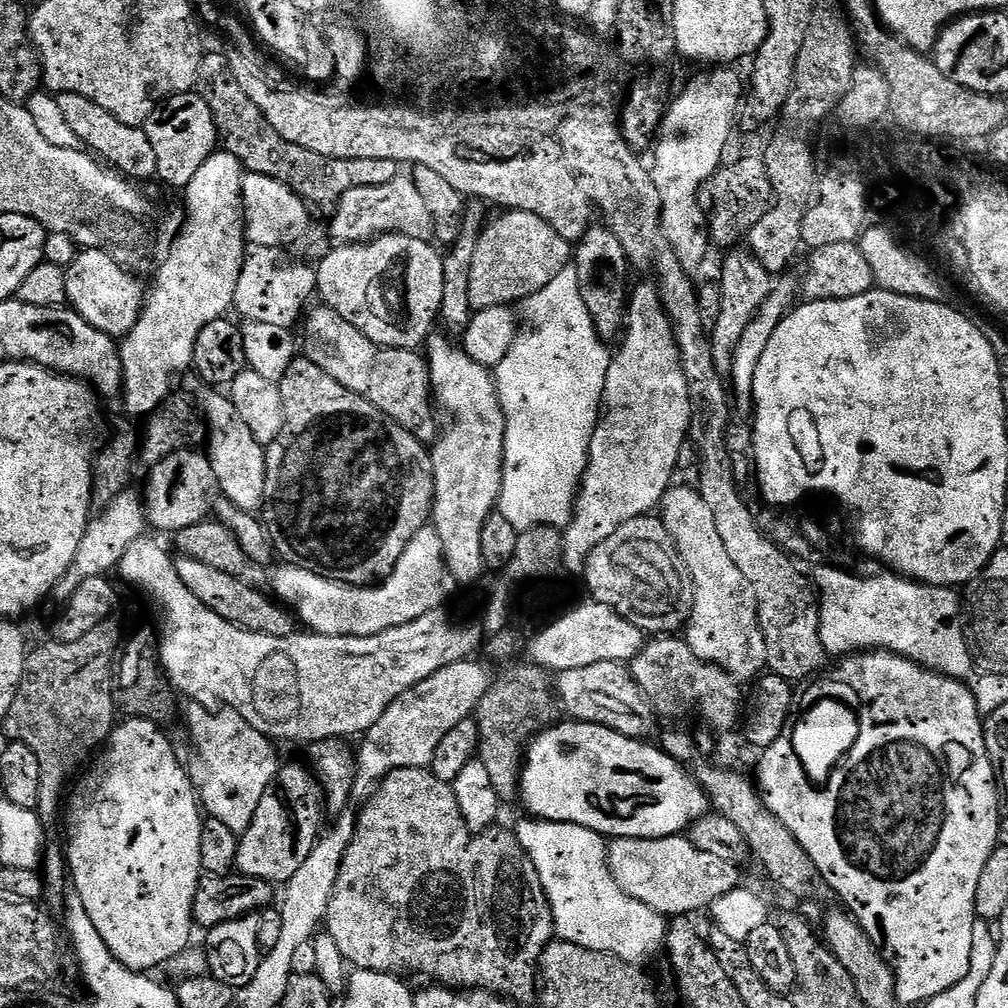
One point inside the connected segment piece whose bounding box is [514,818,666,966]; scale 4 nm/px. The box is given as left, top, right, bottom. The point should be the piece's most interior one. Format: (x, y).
(589, 909)

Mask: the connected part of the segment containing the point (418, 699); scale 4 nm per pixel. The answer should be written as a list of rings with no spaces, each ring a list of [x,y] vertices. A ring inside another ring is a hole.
[[[469,658],[438,670],[438,674],[426,678],[426,682],[414,686],[406,694],[399,696],[388,707],[386,714],[382,714],[382,718],[378,718],[378,722],[374,722],[371,730],[363,733],[362,739],[359,741],[359,743],[361,742],[360,748],[358,744],[356,781],[352,783],[353,801],[367,801],[376,791],[380,781],[394,770],[428,768],[431,765],[434,750],[438,750],[438,742],[442,742],[442,738],[446,738],[446,734],[452,727],[458,726],[458,722],[469,719],[475,713],[477,705],[480,704],[480,699],[484,697],[486,690],[492,685],[493,673],[488,673],[482,665],[475,664],[476,662],[475,659]]]

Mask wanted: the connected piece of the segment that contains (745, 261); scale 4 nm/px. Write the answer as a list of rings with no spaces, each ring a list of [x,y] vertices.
[[[732,250],[727,253],[724,265],[720,268],[718,281],[722,290],[722,312],[718,317],[718,324],[710,332],[712,353],[714,354],[714,366],[722,374],[732,371],[732,355],[736,350],[738,338],[742,338],[742,330],[758,314],[762,302],[772,293],[774,276],[764,268],[762,261],[752,252]]]

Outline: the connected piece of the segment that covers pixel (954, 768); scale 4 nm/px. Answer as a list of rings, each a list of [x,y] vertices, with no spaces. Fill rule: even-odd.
[[[869,650],[869,651],[866,651],[866,652],[858,652],[858,653],[855,653],[855,654],[849,654],[849,655],[847,655],[847,656],[845,656],[845,657],[843,657],[843,659],[841,659],[841,660],[840,660],[840,661],[839,661],[839,663],[837,663],[837,664],[840,664],[840,665],[838,665],[838,666],[837,666],[837,668],[836,668],[836,676],[837,676],[837,678],[838,678],[838,679],[840,679],[840,680],[852,680],[852,692],[853,692],[853,694],[854,694],[854,695],[856,695],[856,700],[857,700],[857,702],[858,702],[858,703],[860,703],[860,729],[858,729],[858,730],[857,730],[857,732],[856,732],[856,741],[854,741],[854,742],[853,742],[853,744],[852,744],[852,745],[850,745],[850,746],[849,746],[849,748],[848,748],[848,711],[850,711],[850,710],[851,710],[851,708],[852,708],[852,692],[851,692],[851,690],[850,690],[850,689],[848,689],[848,688],[847,688],[847,686],[846,686],[846,685],[844,685],[844,684],[843,684],[843,682],[842,682],[842,681],[840,681],[840,680],[820,680],[820,679],[817,679],[817,680],[816,680],[816,681],[815,681],[815,682],[812,682],[812,683],[816,683],[816,682],[817,682],[817,684],[812,684],[812,683],[809,683],[809,684],[808,684],[808,685],[807,685],[807,687],[808,687],[808,686],[809,686],[809,688],[808,688],[808,689],[806,689],[806,690],[805,690],[805,692],[804,692],[804,700],[805,700],[805,702],[806,702],[806,703],[808,703],[808,704],[812,704],[812,705],[810,705],[810,706],[809,706],[809,708],[808,708],[808,709],[806,709],[806,710],[805,710],[805,712],[800,712],[800,711],[797,711],[797,712],[796,712],[796,713],[795,713],[795,715],[793,715],[793,716],[792,716],[792,717],[791,717],[791,719],[789,719],[789,721],[788,721],[788,725],[787,725],[787,726],[785,726],[785,727],[784,727],[784,729],[783,729],[783,730],[782,730],[782,734],[781,734],[781,735],[780,735],[780,736],[779,736],[779,737],[778,737],[778,739],[777,739],[777,740],[776,740],[776,743],[775,743],[775,747],[776,747],[776,748],[777,748],[777,749],[779,749],[779,748],[780,748],[780,752],[781,752],[781,754],[782,754],[782,755],[784,755],[784,756],[785,756],[785,760],[784,760],[784,768],[785,768],[785,770],[786,770],[786,771],[788,771],[788,784],[789,784],[789,786],[790,786],[790,787],[792,787],[792,789],[790,789],[790,790],[789,790],[789,792],[767,792],[767,791],[765,791],[765,792],[764,792],[764,793],[763,793],[763,797],[764,797],[764,805],[765,805],[765,806],[767,806],[767,807],[768,807],[768,809],[769,809],[769,810],[770,810],[770,814],[774,814],[774,818],[778,818],[778,822],[782,822],[782,826],[786,826],[786,830],[790,830],[790,834],[794,834],[794,838],[798,838],[798,842],[799,842],[799,843],[800,843],[800,845],[801,845],[801,846],[802,846],[802,850],[806,850],[806,854],[810,854],[810,862],[814,862],[814,866],[816,866],[816,867],[817,867],[817,870],[818,870],[818,874],[819,874],[819,875],[820,875],[820,876],[821,876],[821,878],[822,878],[822,879],[824,879],[824,880],[825,880],[825,882],[826,882],[826,884],[827,884],[827,885],[828,885],[828,887],[829,887],[829,889],[830,889],[830,892],[831,892],[831,895],[832,895],[832,896],[834,896],[834,895],[836,895],[836,896],[837,896],[837,898],[838,898],[838,899],[840,899],[840,900],[841,900],[841,902],[842,902],[842,903],[844,903],[844,904],[845,904],[845,905],[844,905],[844,904],[841,904],[841,905],[843,905],[843,907],[844,907],[844,908],[845,908],[845,909],[847,909],[847,911],[848,911],[848,912],[849,912],[849,913],[850,913],[850,914],[851,914],[851,916],[853,916],[853,918],[854,918],[854,919],[855,919],[855,920],[857,920],[857,922],[858,922],[858,923],[859,923],[859,924],[860,924],[860,925],[861,925],[861,926],[862,926],[862,930],[866,930],[866,934],[867,934],[867,935],[868,935],[868,937],[869,937],[869,938],[871,938],[871,939],[872,939],[872,940],[873,940],[873,942],[874,942],[874,943],[876,943],[876,946],[877,946],[877,948],[879,948],[879,949],[880,949],[880,951],[881,951],[881,952],[883,952],[883,953],[884,953],[884,958],[885,958],[885,960],[887,960],[887,961],[888,961],[888,964],[889,964],[889,966],[890,966],[890,967],[891,967],[891,968],[892,968],[892,972],[893,972],[893,974],[894,974],[894,975],[895,975],[895,976],[896,976],[896,999],[897,999],[897,1001],[899,1001],[899,1003],[900,1003],[900,1004],[901,1004],[901,1005],[904,1005],[904,1004],[920,1004],[920,1003],[921,1003],[921,1004],[920,1004],[920,1005],[923,1005],[923,1004],[924,1004],[924,1003],[925,1003],[925,1002],[927,1002],[927,1001],[930,1001],[930,1000],[932,1000],[932,999],[934,999],[934,998],[935,998],[935,996],[937,996],[937,995],[938,995],[938,994],[946,994],[946,990],[950,990],[950,986],[958,986],[958,982],[962,982],[962,978],[966,978],[966,974],[967,974],[967,973],[968,973],[968,972],[969,972],[969,970],[970,970],[970,954],[971,954],[971,953],[972,953],[972,951],[973,951],[973,950],[974,950],[974,922],[975,922],[975,921],[976,921],[976,920],[977,920],[977,919],[978,919],[978,917],[977,917],[977,915],[976,915],[976,911],[975,911],[975,910],[974,910],[974,894],[975,894],[975,892],[977,892],[977,890],[978,890],[978,878],[979,878],[979,876],[980,876],[980,875],[981,875],[981,874],[982,874],[982,870],[983,870],[983,869],[984,869],[984,867],[986,867],[986,861],[987,861],[987,860],[989,860],[989,858],[990,858],[990,854],[994,854],[994,850],[995,850],[995,849],[996,849],[996,848],[997,848],[997,847],[998,847],[998,845],[999,845],[999,844],[1000,844],[1000,843],[1001,843],[1001,840],[1000,840],[1000,823],[1002,823],[1002,817],[1001,817],[1001,815],[1000,815],[1000,795],[999,795],[999,794],[998,794],[998,790],[997,790],[997,789],[996,789],[996,775],[995,775],[995,774],[994,774],[994,766],[993,766],[993,765],[992,765],[992,763],[991,763],[991,762],[990,762],[990,754],[989,754],[989,753],[988,753],[988,751],[987,751],[987,750],[986,750],[986,742],[985,742],[985,741],[984,741],[984,722],[983,722],[983,719],[982,719],[982,717],[981,717],[981,715],[980,715],[980,711],[979,711],[979,710],[978,710],[978,706],[977,706],[977,705],[976,705],[976,699],[975,699],[975,698],[974,698],[974,694],[973,694],[973,693],[972,693],[972,691],[970,691],[970,690],[969,690],[969,689],[968,689],[968,685],[967,685],[967,684],[965,684],[965,683],[964,683],[964,681],[962,681],[962,680],[955,680],[955,679],[954,679],[954,678],[950,678],[950,677],[949,677],[949,676],[943,676],[943,674],[942,674],[942,673],[941,673],[941,672],[932,672],[932,671],[931,671],[931,670],[929,670],[929,669],[928,669],[928,668],[924,668],[924,667],[923,667],[923,666],[922,666],[922,665],[920,665],[920,664],[915,664],[915,662],[913,662],[913,661],[912,661],[912,660],[908,660],[908,659],[907,659],[907,658],[906,658],[906,657],[905,657],[905,656],[895,656],[895,654],[894,654],[894,653],[892,653],[892,652],[881,652],[881,651],[879,651],[879,650]]]

